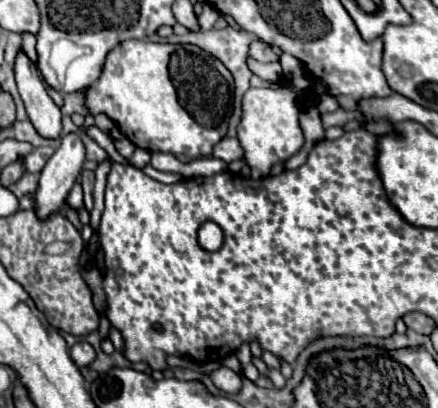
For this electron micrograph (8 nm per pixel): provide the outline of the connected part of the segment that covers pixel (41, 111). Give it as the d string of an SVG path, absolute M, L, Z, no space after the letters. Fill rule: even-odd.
M24 52L18 54L16 58L16 82L20 96L24 100L28 118L36 132L42 138L60 138L62 134L62 114L60 108L54 104L54 100L48 96L46 86L42 78L38 76L36 66L28 60Z

